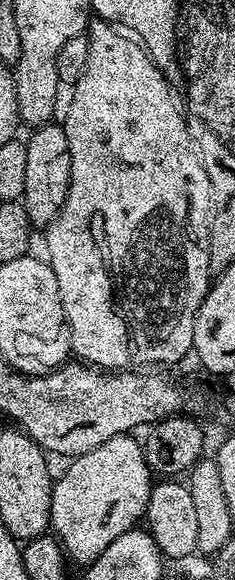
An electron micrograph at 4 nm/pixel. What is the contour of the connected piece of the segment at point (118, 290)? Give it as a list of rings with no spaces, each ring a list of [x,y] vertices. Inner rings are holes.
[[[96,17],[91,20],[86,32],[90,45],[90,61],[80,80],[71,88],[72,100],[68,112],[62,118],[66,141],[70,145],[70,185],[66,201],[60,206],[60,213],[47,224],[48,255],[46,262],[58,277],[58,289],[64,306],[64,316],[72,338],[72,355],[77,360],[103,369],[109,373],[124,373],[129,369],[148,369],[151,363],[176,363],[184,354],[192,351],[194,321],[200,302],[210,286],[208,265],[208,225],[212,210],[210,177],[202,165],[192,138],[188,136],[188,121],[181,100],[172,92],[165,72],[159,63],[150,58],[148,52],[131,34],[121,33],[113,24]]]

